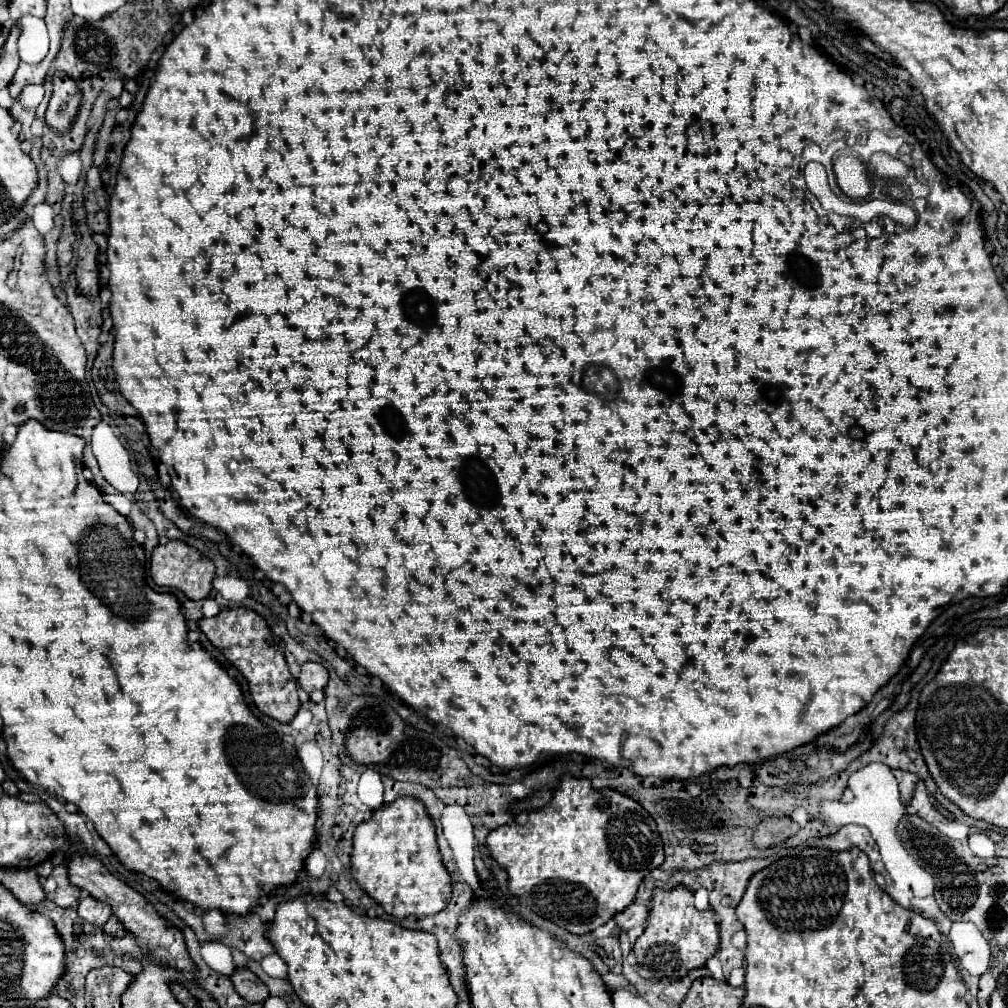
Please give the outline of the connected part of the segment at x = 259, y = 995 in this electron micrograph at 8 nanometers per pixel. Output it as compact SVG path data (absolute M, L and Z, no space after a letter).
M235 969L235 973L231 975L231 981L233 981L237 993L251 1003L263 1003L269 997L265 983L259 981L259 977L255 973L251 973L249 969Z

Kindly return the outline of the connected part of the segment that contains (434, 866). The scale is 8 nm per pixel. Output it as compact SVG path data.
M399 797L393 803L373 811L369 821L357 825L353 833L351 869L353 879L369 893L369 897L373 897L389 915L395 915L397 919L405 919L409 915L435 915L443 911L451 899L451 877L439 855L435 823L419 799Z

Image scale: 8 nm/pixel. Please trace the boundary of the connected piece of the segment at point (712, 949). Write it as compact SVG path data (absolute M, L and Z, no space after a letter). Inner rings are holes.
M685 885L673 889L653 889L651 911L643 935L633 945L637 967L645 977L655 981L679 981L691 969L703 967L709 957L717 953L719 929L713 911L699 911L693 905L693 893Z

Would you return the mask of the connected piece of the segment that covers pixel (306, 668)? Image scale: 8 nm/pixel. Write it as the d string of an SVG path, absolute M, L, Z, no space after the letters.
M303 663L301 665L301 675L299 675L299 685L311 693L315 689L323 689L327 685L327 679L329 679L329 673L327 669L321 665L321 663Z

